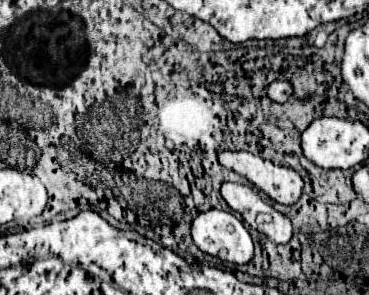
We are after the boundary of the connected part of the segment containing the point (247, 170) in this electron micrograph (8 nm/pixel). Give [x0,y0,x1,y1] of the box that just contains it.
[216,150,304,206]

